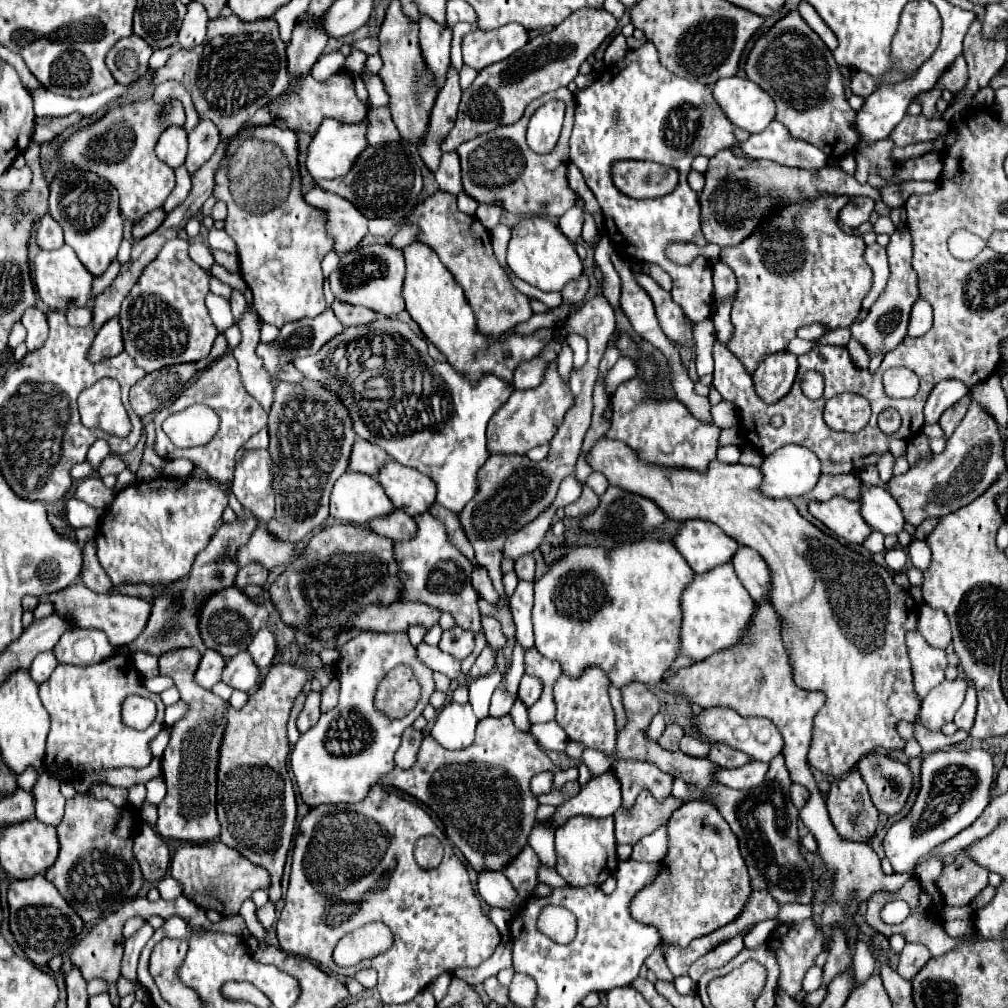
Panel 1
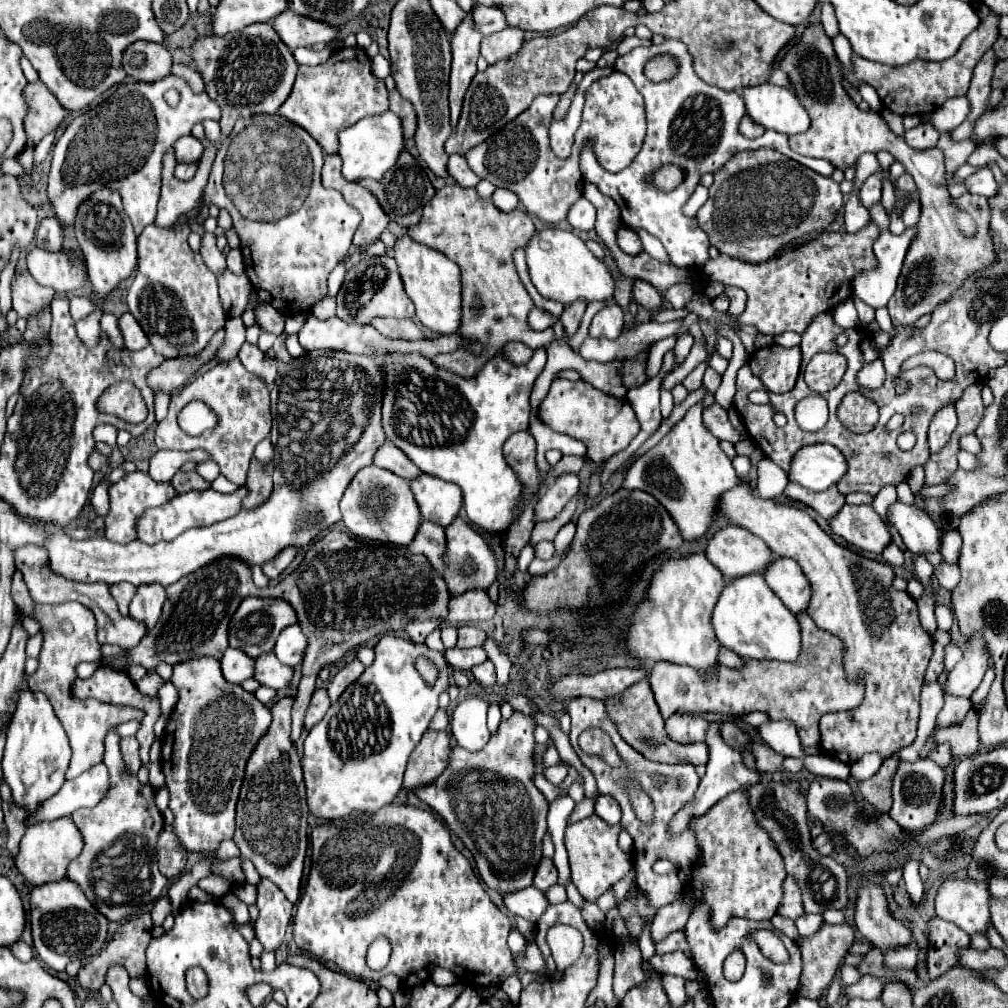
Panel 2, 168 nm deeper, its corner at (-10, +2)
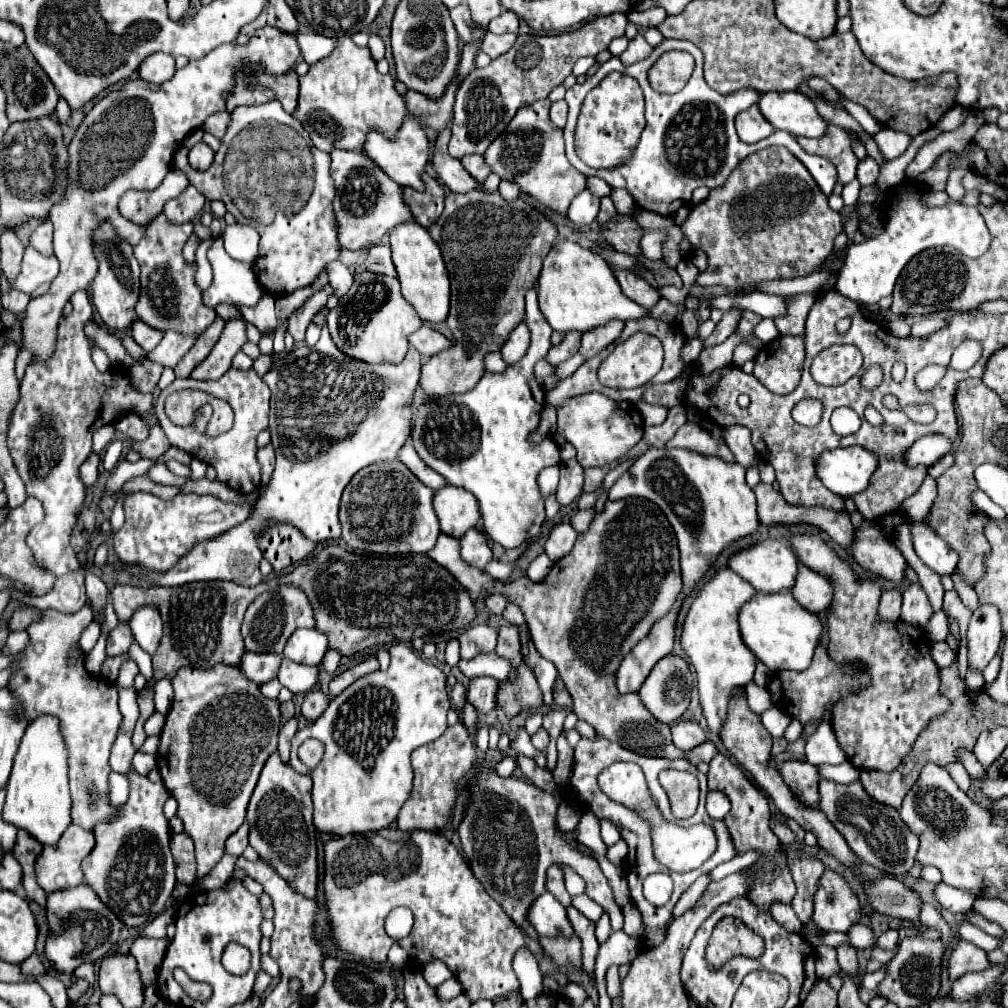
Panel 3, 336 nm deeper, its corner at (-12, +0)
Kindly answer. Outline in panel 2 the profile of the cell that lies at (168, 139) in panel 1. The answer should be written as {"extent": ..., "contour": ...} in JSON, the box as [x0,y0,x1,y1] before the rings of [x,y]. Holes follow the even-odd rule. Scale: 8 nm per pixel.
{"extent":[175,135,203,163],"contour":[[[193,135],[181,137],[175,143],[175,155],[179,163],[197,163],[201,159],[201,153],[203,153],[203,143]]]}

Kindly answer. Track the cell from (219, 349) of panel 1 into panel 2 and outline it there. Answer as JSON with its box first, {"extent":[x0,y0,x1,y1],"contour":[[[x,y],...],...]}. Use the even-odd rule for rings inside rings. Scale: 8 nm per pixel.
{"extent":[147,331,225,393],"contour":[[[217,331],[211,337],[211,343],[207,343],[207,347],[199,355],[163,361],[159,367],[155,367],[147,373],[147,383],[153,387],[153,391],[163,389],[167,393],[173,393],[177,387],[191,381],[203,369],[203,365],[211,363],[217,347],[223,341],[223,335],[225,335],[225,331]]]}

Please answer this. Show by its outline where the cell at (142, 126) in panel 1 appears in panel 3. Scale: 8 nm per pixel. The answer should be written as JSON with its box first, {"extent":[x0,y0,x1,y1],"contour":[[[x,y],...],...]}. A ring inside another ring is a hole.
{"extent":[19,25,301,363],"contour":[[[265,25],[263,29],[257,29],[247,45],[237,47],[231,43],[217,47],[205,57],[189,61],[183,69],[177,69],[163,85],[129,79],[93,105],[69,143],[69,185],[65,195],[49,211],[49,221],[55,227],[55,257],[61,263],[61,271],[51,283],[47,295],[31,299],[21,321],[19,351],[29,349],[31,363],[45,363],[51,359],[57,347],[57,327],[65,303],[75,291],[89,289],[97,273],[91,239],[93,227],[109,217],[119,237],[137,245],[145,237],[149,223],[137,225],[135,221],[123,217],[119,213],[121,197],[131,189],[155,191],[161,185],[171,169],[175,151],[183,143],[183,137],[201,127],[209,115],[225,110],[223,97],[227,97],[233,87],[231,71],[245,69],[245,65],[261,65],[267,73],[277,75],[289,71],[299,57],[301,49],[297,45],[297,33],[283,33],[277,27]]]}

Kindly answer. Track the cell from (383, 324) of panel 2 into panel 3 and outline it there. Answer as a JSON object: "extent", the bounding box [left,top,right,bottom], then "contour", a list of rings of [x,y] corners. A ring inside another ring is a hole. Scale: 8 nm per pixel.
{"extent":[409,325,451,355],"contour":[[[423,325],[413,335],[409,335],[409,345],[423,355],[433,355],[437,351],[447,349],[451,345],[451,341],[445,339],[441,333],[433,331],[429,325]]]}

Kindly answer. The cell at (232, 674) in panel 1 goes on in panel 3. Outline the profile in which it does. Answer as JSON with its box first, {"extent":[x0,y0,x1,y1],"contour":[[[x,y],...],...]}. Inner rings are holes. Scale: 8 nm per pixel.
{"extent":[277,657,319,693],"contour":[[[283,657],[281,667],[277,671],[277,679],[289,691],[293,691],[293,693],[305,693],[305,691],[309,691],[309,689],[315,687],[317,673],[319,673],[317,667],[299,665],[299,663],[293,663],[293,661],[289,661],[289,659]]]}

